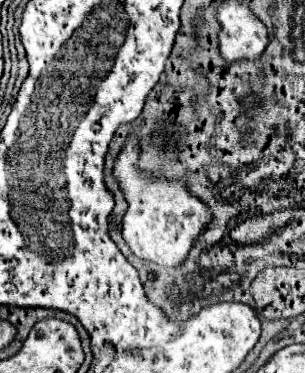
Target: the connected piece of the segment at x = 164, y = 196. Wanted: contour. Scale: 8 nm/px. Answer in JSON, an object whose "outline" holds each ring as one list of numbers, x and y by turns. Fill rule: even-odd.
{"outline":[[128,136,122,150,112,168,112,176,118,180,124,200,128,202,122,218,124,242,138,258,152,260,166,268,178,268,188,260,190,250,198,242,198,236,212,224,214,214,206,202,188,190,184,178,168,180,160,172,146,172,136,166,142,152,138,136]]}

